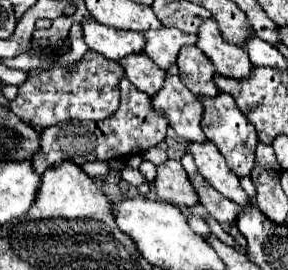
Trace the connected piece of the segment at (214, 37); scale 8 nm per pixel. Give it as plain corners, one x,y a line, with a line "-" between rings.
213,19
201,23
197,33
197,47
209,57
215,71
225,77
247,77
249,69
253,67
243,47
231,45
221,39
221,31
217,29
217,23

